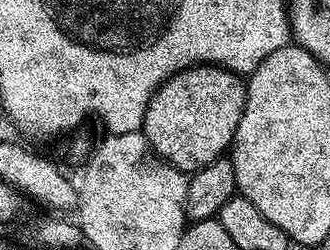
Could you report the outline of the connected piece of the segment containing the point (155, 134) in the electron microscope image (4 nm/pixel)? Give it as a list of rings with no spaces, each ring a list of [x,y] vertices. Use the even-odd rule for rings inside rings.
[[[198,66],[172,76],[163,82],[160,90],[153,95],[147,106],[143,133],[154,152],[171,166],[186,174],[199,171],[207,162],[215,162],[230,151],[233,135],[239,126],[239,118],[243,118],[245,105],[246,81],[238,73],[228,72],[216,66]]]

